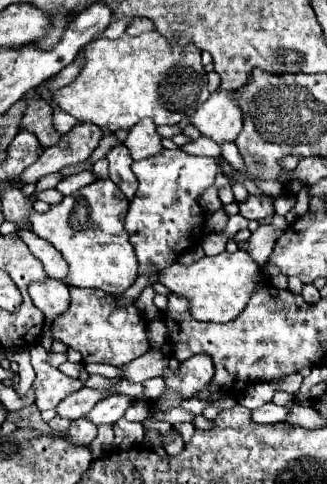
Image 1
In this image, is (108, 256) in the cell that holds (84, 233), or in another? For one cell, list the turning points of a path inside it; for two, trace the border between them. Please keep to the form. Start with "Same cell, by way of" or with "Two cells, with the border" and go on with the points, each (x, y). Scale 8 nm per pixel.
Same cell, by way of (84, 254)

